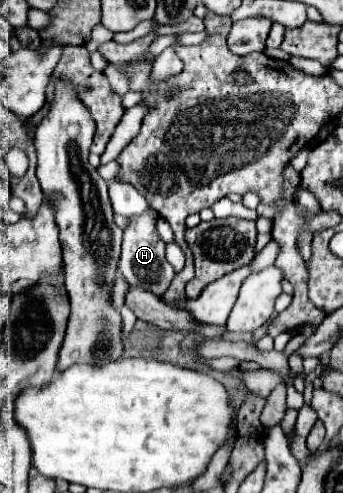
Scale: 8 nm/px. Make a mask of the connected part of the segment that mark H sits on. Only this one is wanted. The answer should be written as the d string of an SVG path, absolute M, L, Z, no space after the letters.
M147 207L141 215L129 217L129 223L123 227L123 249L121 249L121 259L119 259L119 273L127 279L131 287L141 287L153 293L155 297L161 297L171 285L175 277L175 269L165 259L165 243L161 241L155 227L157 219L159 219L159 213L151 207Z

